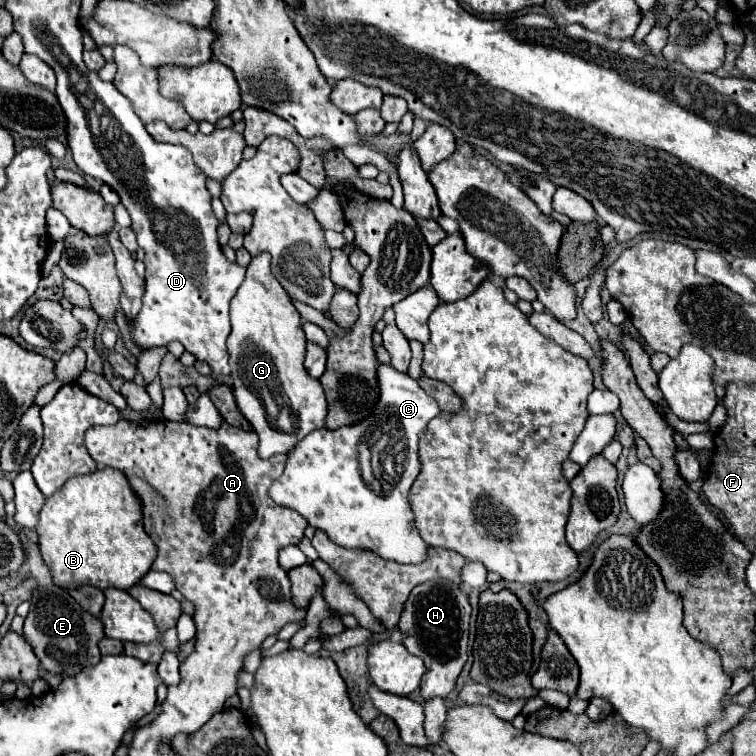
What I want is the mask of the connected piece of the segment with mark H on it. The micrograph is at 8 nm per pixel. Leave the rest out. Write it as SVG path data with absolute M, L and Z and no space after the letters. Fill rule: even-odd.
M428 580L418 584L410 592L398 628L402 632L402 644L410 650L410 654L418 656L426 664L420 688L424 700L432 696L446 698L454 690L456 678L466 662L470 612L472 608L468 602L468 594L450 580Z

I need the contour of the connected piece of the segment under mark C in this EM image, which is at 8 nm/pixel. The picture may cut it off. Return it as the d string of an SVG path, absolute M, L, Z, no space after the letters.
M378 364L378 404L374 414L370 414L362 424L350 424L338 430L314 430L310 432L298 448L286 454L286 468L282 476L270 486L270 498L284 508L294 508L308 524L316 530L330 534L330 538L350 550L370 550L380 558L418 564L428 556L428 544L420 538L414 526L414 514L408 504L408 490L418 476L418 434L426 424L440 414L438 404L428 396L418 382L408 374L396 372L392 366Z

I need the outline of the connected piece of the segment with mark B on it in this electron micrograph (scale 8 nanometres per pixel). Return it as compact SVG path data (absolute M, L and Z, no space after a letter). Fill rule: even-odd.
M98 468L92 474L72 476L66 480L66 484L54 496L46 498L36 532L40 536L38 544L42 558L50 568L54 582L68 590L84 584L96 586L100 590L106 590L110 586L128 590L150 570L152 562L156 560L156 544L144 532L142 524L142 502L138 496L134 496L126 474L118 472L116 468Z

